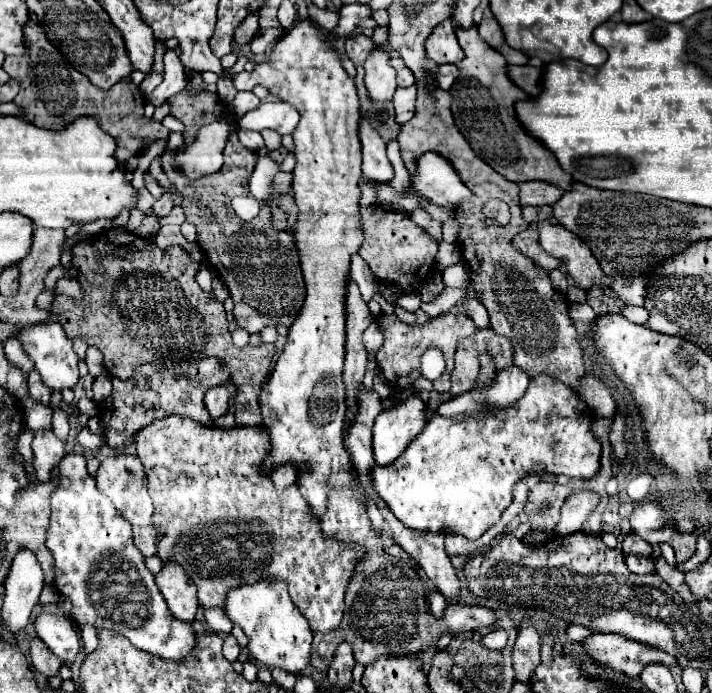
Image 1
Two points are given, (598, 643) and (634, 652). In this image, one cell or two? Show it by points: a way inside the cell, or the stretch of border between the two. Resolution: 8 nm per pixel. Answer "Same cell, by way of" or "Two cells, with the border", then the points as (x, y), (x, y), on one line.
Same cell, by way of (622, 645)

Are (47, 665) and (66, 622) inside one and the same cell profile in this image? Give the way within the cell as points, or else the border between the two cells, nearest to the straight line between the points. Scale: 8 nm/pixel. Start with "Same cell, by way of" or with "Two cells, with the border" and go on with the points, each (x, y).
Two cells, with the border (37, 636), (48, 645), (50, 651), (56, 657), (63, 661), (63, 664)

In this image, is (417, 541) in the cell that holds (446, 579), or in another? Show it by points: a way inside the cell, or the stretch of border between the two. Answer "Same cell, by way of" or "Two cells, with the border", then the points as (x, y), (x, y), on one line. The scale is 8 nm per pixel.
Same cell, by way of (443, 567)

